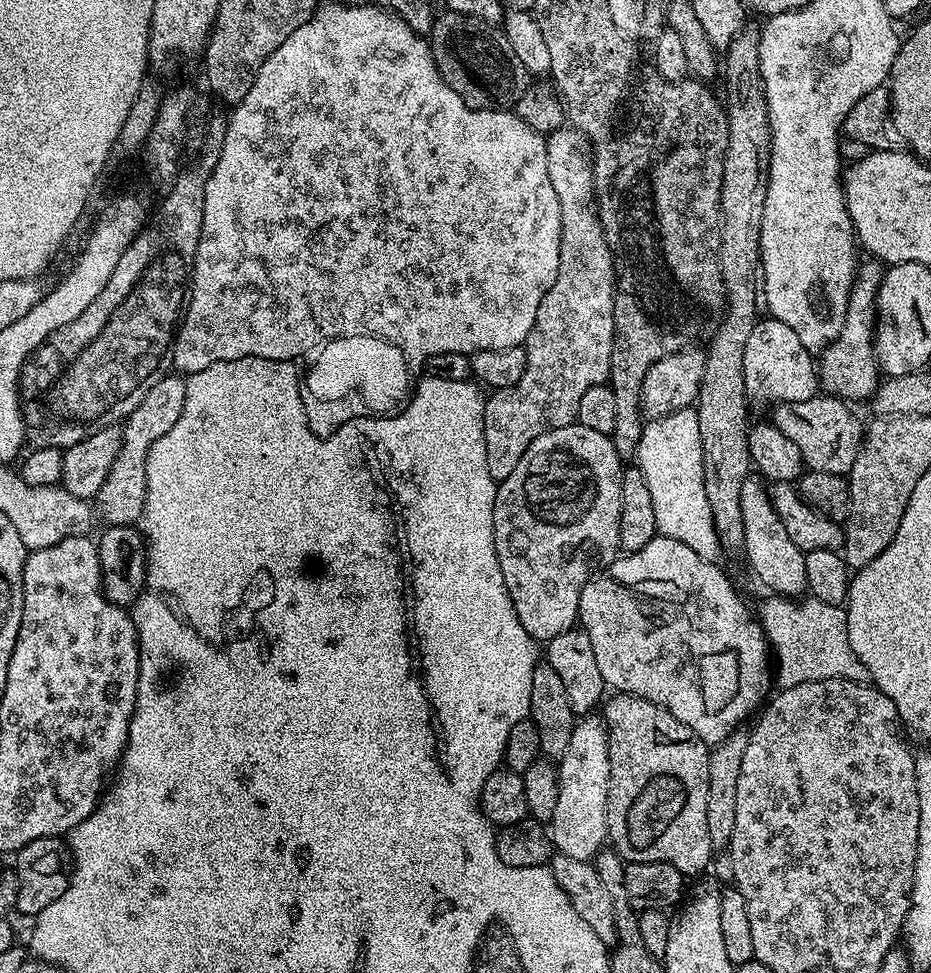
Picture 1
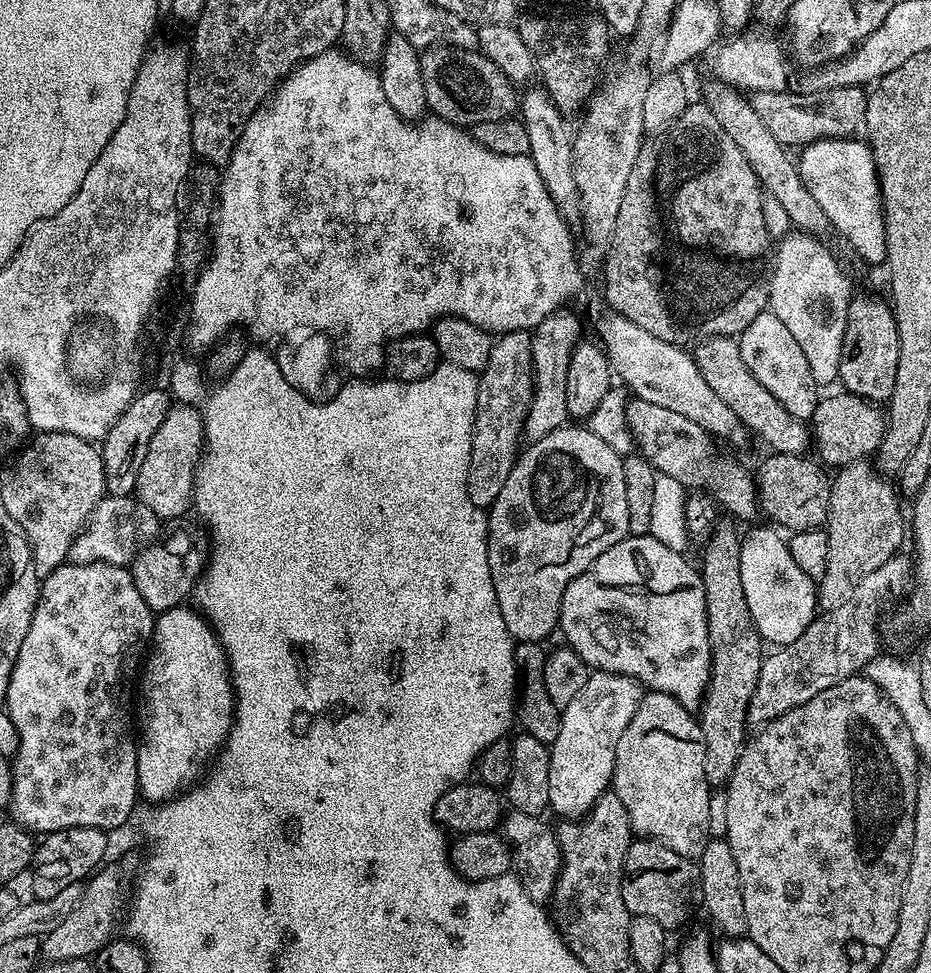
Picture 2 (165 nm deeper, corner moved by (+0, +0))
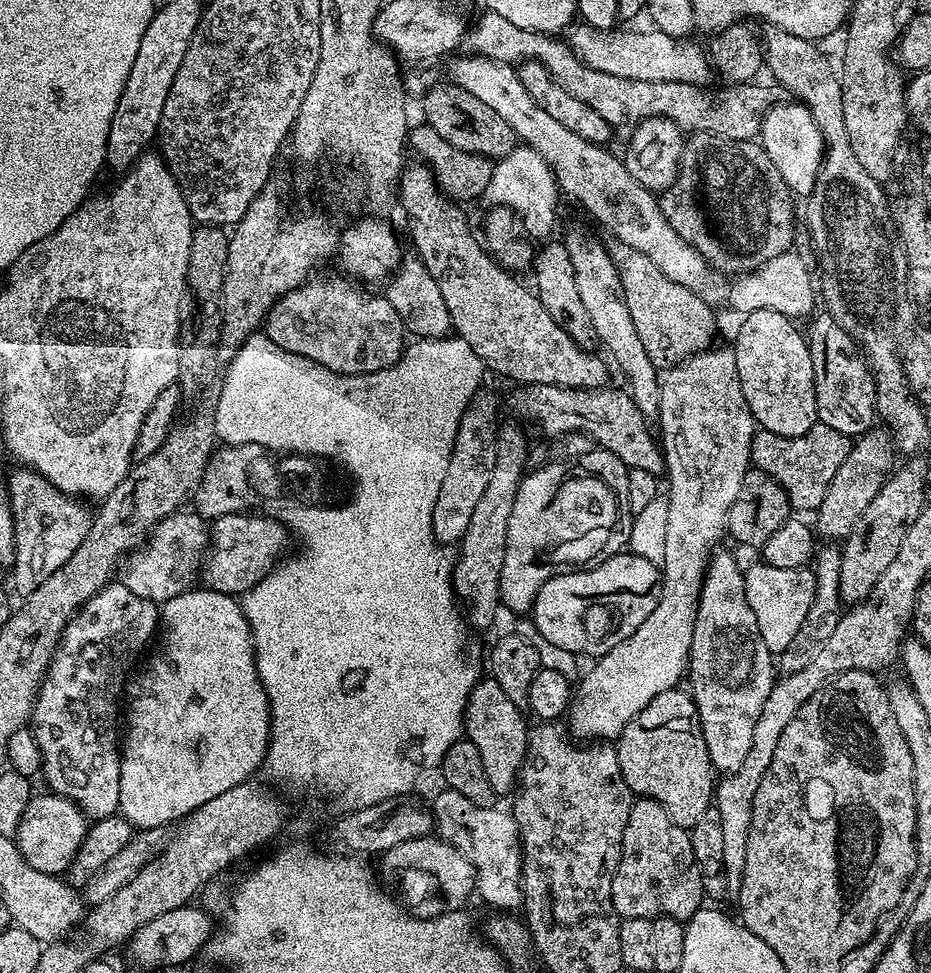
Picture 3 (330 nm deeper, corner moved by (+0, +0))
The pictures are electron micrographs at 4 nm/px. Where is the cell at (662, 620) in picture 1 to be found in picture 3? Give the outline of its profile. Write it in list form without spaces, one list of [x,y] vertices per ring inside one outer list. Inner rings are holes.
[[[621,550],[609,560],[550,578],[532,603],[530,619],[536,632],[548,644],[564,652],[599,658],[618,646],[654,610],[660,597],[662,572],[647,557]]]

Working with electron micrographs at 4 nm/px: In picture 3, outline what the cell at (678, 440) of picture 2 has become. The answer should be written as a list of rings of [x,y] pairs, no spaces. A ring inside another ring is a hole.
[[[529,384],[515,389],[508,404],[516,416],[524,420],[536,420],[536,424],[550,438],[580,432],[592,442],[614,454],[626,467],[650,470],[657,474],[665,471],[664,457],[657,441],[648,433],[646,417],[638,410],[627,391],[615,392],[612,386],[599,390],[559,388],[545,384]]]

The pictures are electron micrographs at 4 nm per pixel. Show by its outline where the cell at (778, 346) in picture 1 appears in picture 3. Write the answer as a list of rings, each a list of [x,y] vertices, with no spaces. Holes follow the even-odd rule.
[[[754,310],[743,317],[736,332],[736,365],[738,382],[746,398],[746,406],[753,420],[765,432],[776,436],[801,436],[818,423],[816,418],[816,391],[814,390],[814,362],[810,362],[810,350],[805,333],[795,328],[793,317],[778,314],[778,310]]]

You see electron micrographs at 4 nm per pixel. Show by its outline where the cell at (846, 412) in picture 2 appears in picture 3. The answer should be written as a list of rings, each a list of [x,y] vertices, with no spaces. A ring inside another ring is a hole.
[[[816,423],[812,429],[801,436],[776,436],[772,432],[757,431],[752,437],[752,455],[750,464],[757,472],[765,472],[772,480],[780,484],[788,503],[797,513],[815,513],[826,497],[827,488],[834,479],[834,474],[845,462],[853,445],[849,437],[838,434],[830,426]]]

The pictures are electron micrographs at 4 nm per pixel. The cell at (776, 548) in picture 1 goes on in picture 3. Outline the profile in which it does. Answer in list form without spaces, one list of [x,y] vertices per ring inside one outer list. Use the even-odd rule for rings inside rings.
[[[763,562],[747,565],[744,572],[744,585],[746,586],[746,602],[750,602],[750,610],[754,610],[754,619],[758,622],[758,634],[762,634],[762,642],[766,642],[766,650],[773,654],[779,654],[790,646],[794,634],[802,626],[806,613],[810,610],[810,602],[814,602],[814,590],[816,589],[816,574],[811,567],[791,568],[782,570],[781,567],[770,566]]]

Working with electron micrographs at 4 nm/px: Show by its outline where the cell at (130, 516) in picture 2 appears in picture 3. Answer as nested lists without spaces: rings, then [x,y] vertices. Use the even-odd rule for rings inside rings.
[[[181,510],[167,516],[139,551],[123,565],[122,583],[138,594],[138,598],[146,598],[157,606],[162,606],[170,598],[178,598],[178,594],[189,591],[197,583],[208,547],[209,531],[209,525],[195,511]]]

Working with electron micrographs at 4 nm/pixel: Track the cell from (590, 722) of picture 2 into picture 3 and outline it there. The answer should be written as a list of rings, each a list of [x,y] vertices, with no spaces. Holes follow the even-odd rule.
[[[713,346],[707,352],[671,365],[660,381],[660,436],[666,477],[668,476],[668,517],[666,518],[666,554],[662,558],[660,597],[650,610],[646,622],[623,640],[614,650],[599,657],[596,664],[584,676],[575,689],[572,703],[566,713],[566,727],[580,742],[612,742],[622,730],[658,694],[677,687],[685,679],[690,654],[690,642],[694,638],[694,622],[700,601],[700,587],[704,585],[704,573],[710,557],[717,551],[720,539],[725,539],[730,506],[742,490],[742,478],[750,470],[752,437],[758,431],[746,406],[742,386],[738,382],[736,353],[731,347]]]

